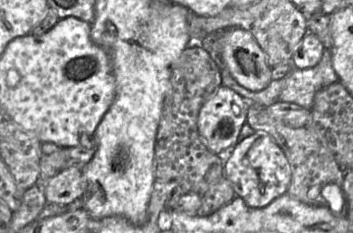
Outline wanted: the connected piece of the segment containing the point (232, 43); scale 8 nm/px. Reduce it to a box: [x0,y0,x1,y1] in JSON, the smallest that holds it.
[220,28,272,91]

